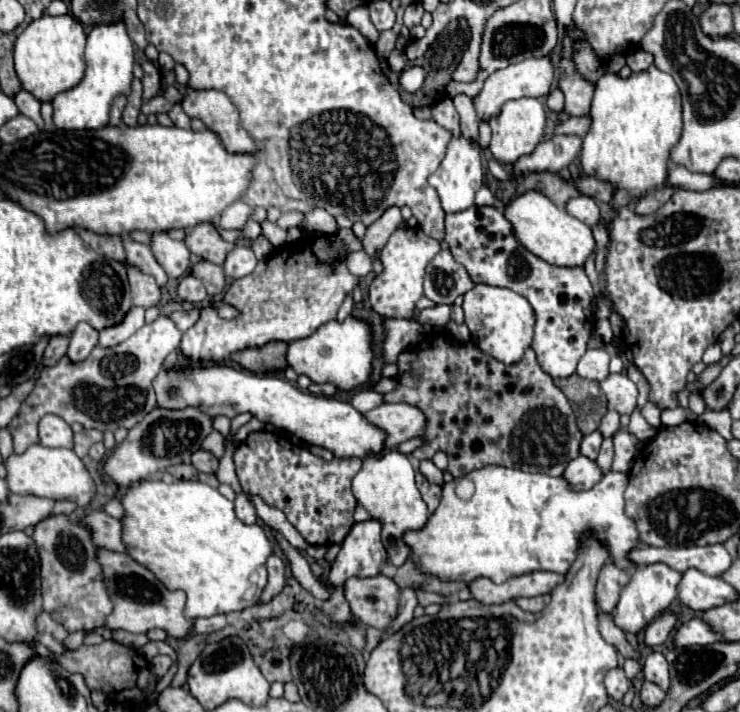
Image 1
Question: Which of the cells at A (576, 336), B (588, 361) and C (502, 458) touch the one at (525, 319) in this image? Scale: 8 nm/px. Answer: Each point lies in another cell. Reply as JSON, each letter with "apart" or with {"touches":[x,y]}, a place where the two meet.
{"A":{"touches":[519,295]},"B":"apart","C":{"touches":[495,358]}}

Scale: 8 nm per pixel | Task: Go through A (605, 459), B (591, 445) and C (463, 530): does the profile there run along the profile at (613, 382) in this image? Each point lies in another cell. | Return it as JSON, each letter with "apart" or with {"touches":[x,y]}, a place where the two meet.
{"A":"apart","B":"apart","C":"apart"}

